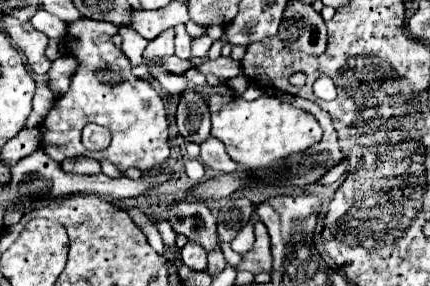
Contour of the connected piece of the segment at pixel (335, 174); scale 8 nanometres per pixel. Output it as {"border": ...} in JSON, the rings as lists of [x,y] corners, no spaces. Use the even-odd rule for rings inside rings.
{"border":[[[343,160],[339,166],[331,168],[331,170],[321,178],[321,182],[335,182],[335,180],[339,180],[345,172],[347,172],[347,160]]]}

